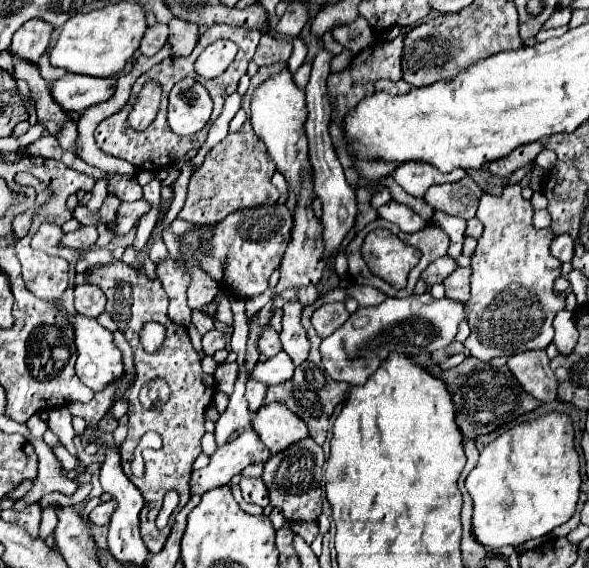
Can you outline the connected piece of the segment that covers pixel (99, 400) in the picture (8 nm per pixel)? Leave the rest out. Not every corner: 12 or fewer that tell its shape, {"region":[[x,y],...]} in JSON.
{"region":[[110,385],[90,403],[72,403],[68,411],[94,427],[110,409],[118,389]]}

